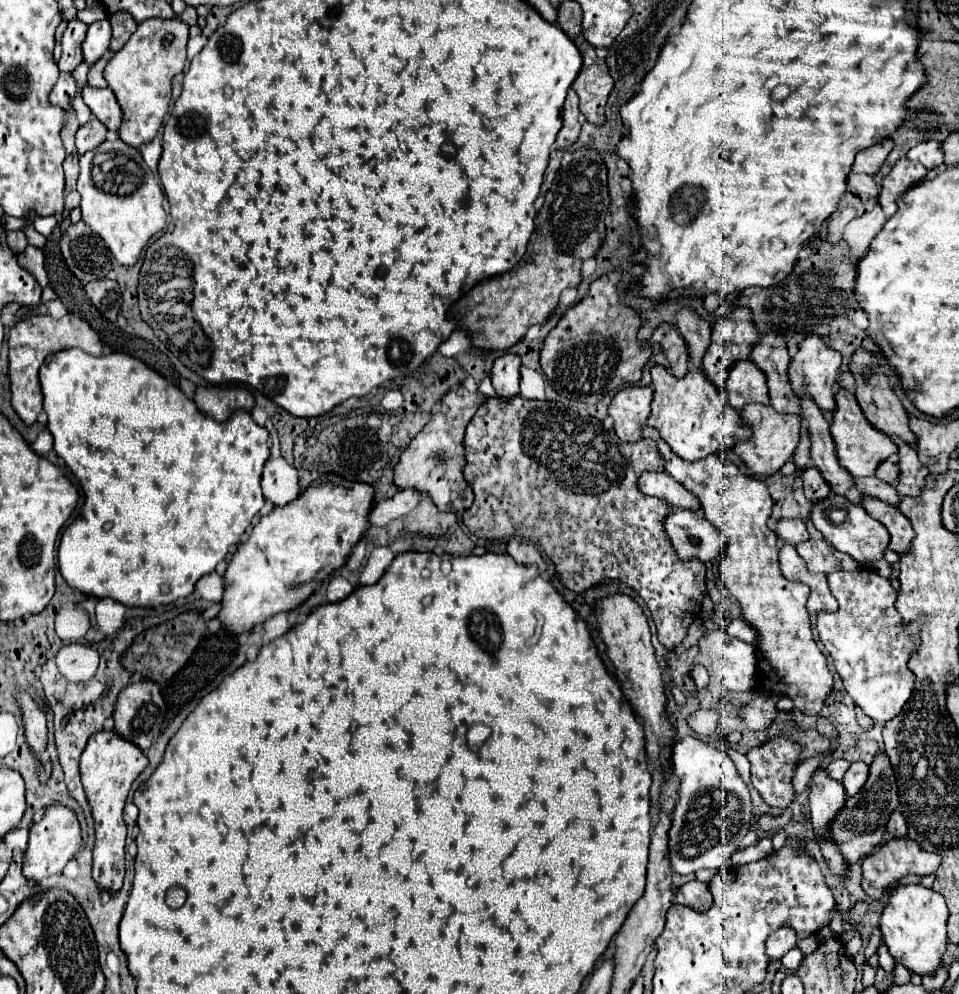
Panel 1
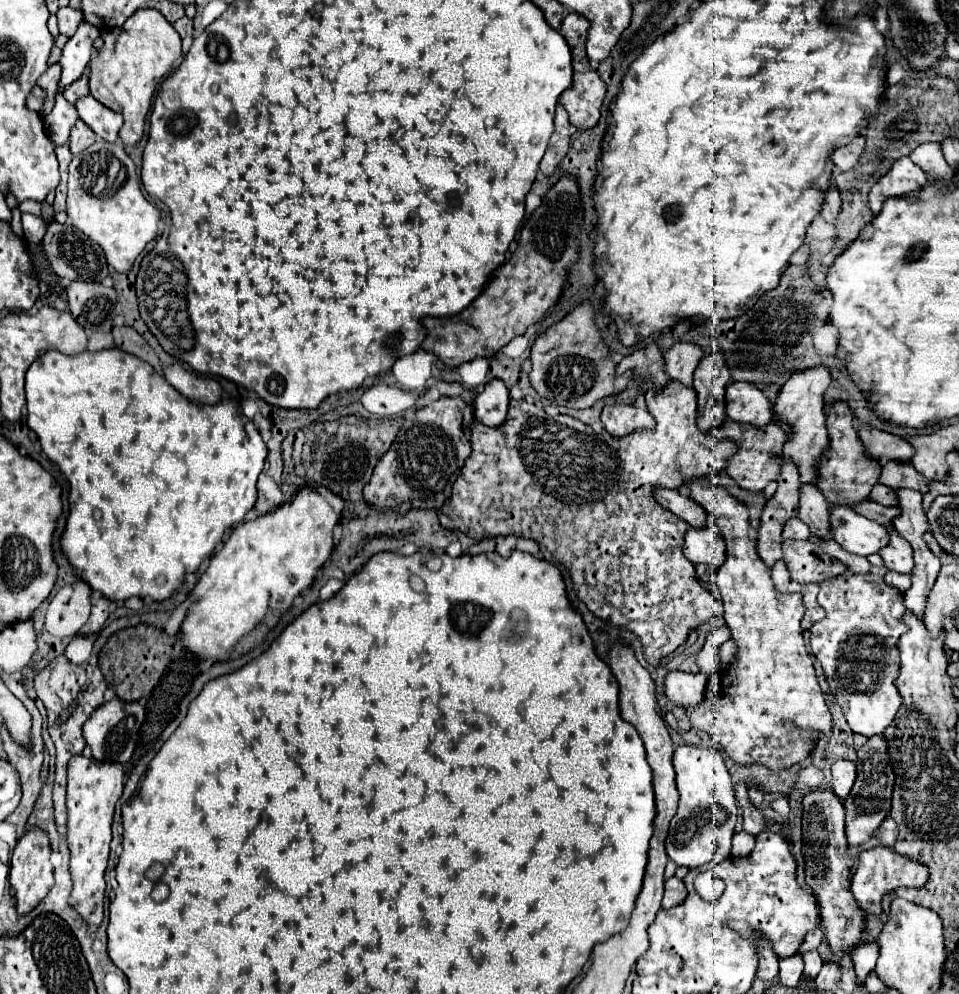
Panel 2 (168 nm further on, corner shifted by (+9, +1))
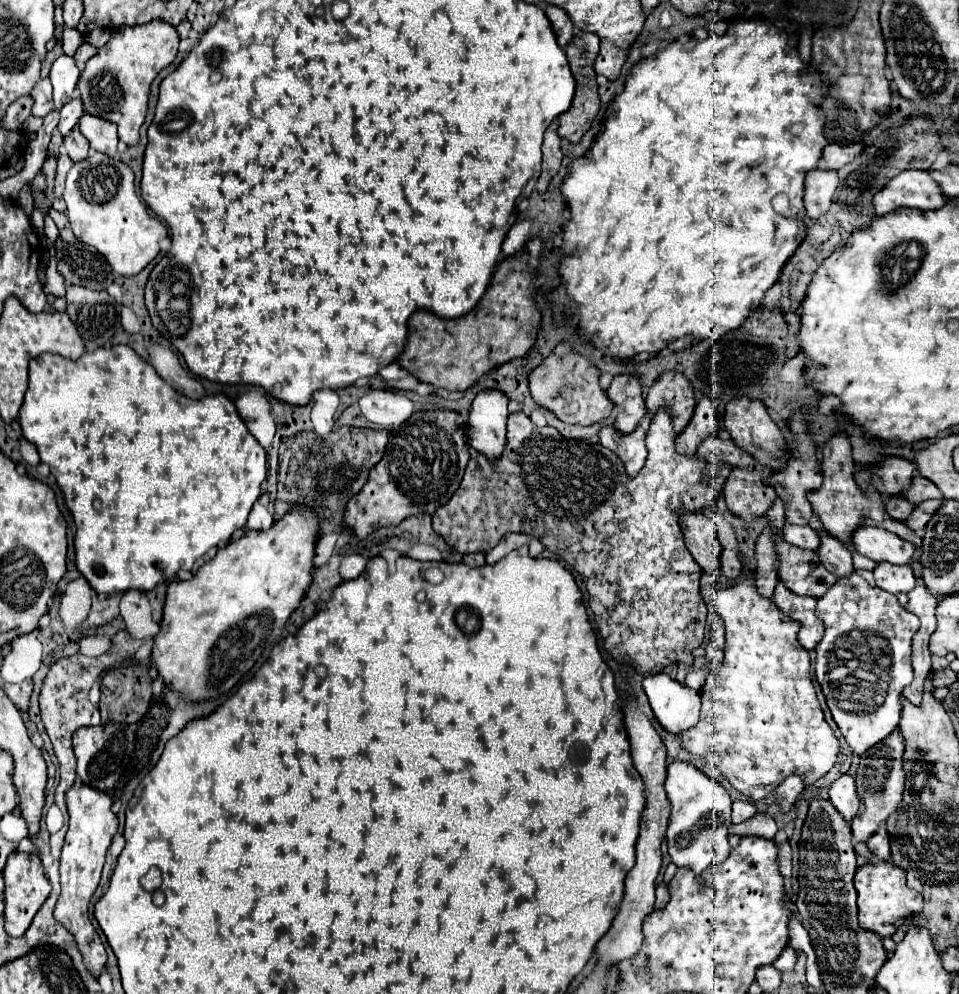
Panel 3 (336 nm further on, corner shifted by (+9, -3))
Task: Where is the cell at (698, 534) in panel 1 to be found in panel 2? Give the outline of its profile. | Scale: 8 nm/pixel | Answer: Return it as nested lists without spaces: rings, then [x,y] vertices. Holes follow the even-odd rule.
[[[716,525],[706,529],[688,529],[686,543],[684,543],[684,555],[692,563],[704,563],[708,567],[720,569],[726,561],[726,545],[722,535],[718,533]]]

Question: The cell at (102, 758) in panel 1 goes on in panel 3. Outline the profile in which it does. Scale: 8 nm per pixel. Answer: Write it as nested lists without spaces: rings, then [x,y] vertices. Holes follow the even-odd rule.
[[[76,783],[66,791],[66,805],[68,805],[68,833],[66,841],[60,853],[60,885],[62,895],[58,899],[58,905],[54,909],[54,917],[66,925],[76,937],[78,949],[84,955],[86,967],[92,971],[92,975],[100,975],[104,963],[106,963],[106,949],[100,941],[100,935],[96,927],[90,921],[88,905],[92,899],[92,893],[96,891],[100,883],[100,873],[104,865],[106,851],[112,843],[114,833],[118,831],[118,817],[112,813],[112,797],[106,791],[94,789],[86,783]]]

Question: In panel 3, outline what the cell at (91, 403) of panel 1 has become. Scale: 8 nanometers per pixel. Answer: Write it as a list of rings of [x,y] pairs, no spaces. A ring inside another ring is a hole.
[[[114,345],[110,349],[100,347],[92,353],[84,353],[78,361],[62,359],[60,355],[50,355],[50,353],[32,359],[30,385],[28,385],[24,403],[20,407],[20,425],[22,425],[24,437],[36,445],[40,459],[50,465],[52,475],[56,477],[60,489],[66,495],[66,501],[68,501],[66,505],[74,515],[76,567],[92,585],[92,589],[104,595],[112,595],[114,591],[126,593],[130,589],[152,591],[160,581],[176,577],[176,573],[182,569],[182,563],[184,563],[184,569],[192,569],[198,557],[206,555],[212,547],[218,547],[222,541],[228,541],[234,529],[240,529],[246,525],[250,509],[260,497],[260,485],[266,479],[266,451],[246,429],[242,417],[238,417],[236,405],[230,399],[226,399],[226,395],[210,395],[200,401],[192,401],[178,395],[170,385],[166,385],[166,381],[160,379],[160,375],[156,375],[150,363],[138,357],[136,351],[130,349],[128,345]]]

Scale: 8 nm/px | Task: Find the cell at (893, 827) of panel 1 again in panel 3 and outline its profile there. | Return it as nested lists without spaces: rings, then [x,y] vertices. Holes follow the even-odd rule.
[[[880,825],[878,831],[870,837],[868,847],[870,847],[870,851],[878,859],[882,859],[882,861],[888,861],[890,859],[890,835],[886,833],[886,827],[884,825]]]

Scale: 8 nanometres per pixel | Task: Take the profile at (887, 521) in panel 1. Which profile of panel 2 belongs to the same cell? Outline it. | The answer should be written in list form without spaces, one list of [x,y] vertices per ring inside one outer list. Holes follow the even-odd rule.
[[[890,529],[890,545],[882,551],[878,551],[878,555],[884,561],[884,567],[888,571],[896,571],[896,573],[910,573],[914,567],[914,559],[912,559],[912,549],[910,545],[906,545],[906,541],[902,541],[902,537],[898,537],[898,533],[894,533],[894,529]]]

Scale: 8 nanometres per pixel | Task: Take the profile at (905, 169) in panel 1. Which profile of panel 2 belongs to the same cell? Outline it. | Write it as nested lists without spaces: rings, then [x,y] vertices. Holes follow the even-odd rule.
[[[900,157],[892,165],[892,169],[868,193],[870,209],[874,211],[874,215],[878,215],[882,209],[882,203],[886,199],[910,195],[910,193],[926,187],[928,183],[930,181],[926,177],[926,173],[916,163],[912,163],[910,157]]]

